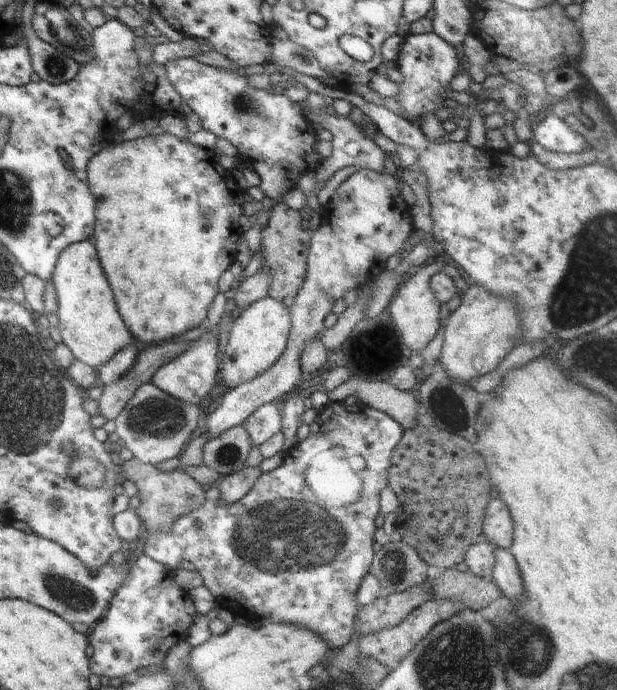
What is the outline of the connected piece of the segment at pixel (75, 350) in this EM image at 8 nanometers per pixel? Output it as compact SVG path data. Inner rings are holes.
M75 242L62 250L51 283L56 289L58 329L64 343L78 361L95 368L106 364L120 350L133 344L133 336L118 314L112 290L102 272L92 242Z

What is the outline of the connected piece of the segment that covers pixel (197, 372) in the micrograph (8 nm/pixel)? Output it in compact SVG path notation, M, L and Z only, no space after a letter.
M208 328L207 332L193 341L188 349L184 349L177 357L163 364L151 376L150 382L178 400L200 406L199 404L210 394L210 390L216 384L216 374L218 374L216 355L218 351L218 341Z

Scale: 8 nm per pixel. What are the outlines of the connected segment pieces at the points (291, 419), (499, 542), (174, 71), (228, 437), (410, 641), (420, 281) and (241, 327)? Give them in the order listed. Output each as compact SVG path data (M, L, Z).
M295 392L286 397L285 403L281 406L281 433L284 436L283 452L291 449L299 441L297 430L301 423L301 416L306 410L304 405L305 394Z
M491 500L485 512L483 534L496 547L508 550L512 544L515 524L508 507L500 500Z
M193 56L175 58L168 62L167 70L170 84L190 106L192 113L200 118L203 128L214 136L225 138L236 148L237 158L242 164L260 176L260 190L268 198L285 201L291 193L298 193L299 176L306 172L314 173L321 160L324 160L314 151L314 144L318 140L312 124L302 116L298 104L285 94L272 94L266 89L256 88L250 84L248 76L241 75L238 71L208 66L198 62Z
M234 425L207 440L203 447L203 464L216 470L220 477L229 475L245 465L252 447L246 429Z
M428 598L428 601L418 608L415 608L398 626L388 627L383 631L357 638L359 644L358 652L363 655L374 657L377 661L381 661L388 670L392 670L392 668L398 663L401 663L402 660L414 650L418 642L420 642L438 622L442 622L443 620L457 615L457 612L462 609L466 608L460 607L457 603L446 599Z
M441 256L425 264L415 273L412 273L408 280L399 287L389 305L390 316L392 316L394 324L400 331L404 344L408 348L411 348L415 354L420 354L420 351L434 340L434 337L438 334L438 330L440 330L440 303L436 300L430 288L429 278L433 274L442 271L443 267L447 264L456 265L456 262L451 262L448 258Z
M266 296L245 308L231 323L222 358L222 385L233 389L270 368L284 352L290 331L290 311L282 301Z

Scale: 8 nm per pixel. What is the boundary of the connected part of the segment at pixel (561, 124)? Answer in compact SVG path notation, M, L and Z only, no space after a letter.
M554 113L533 128L532 139L544 148L559 153L577 153L585 145L585 140Z

